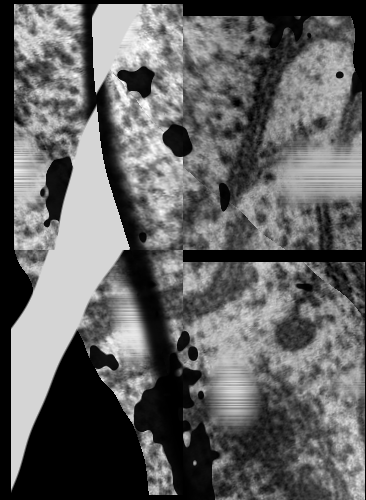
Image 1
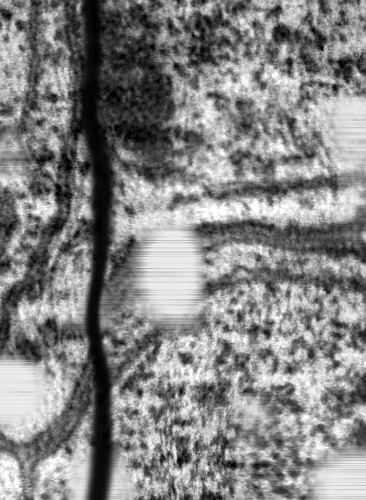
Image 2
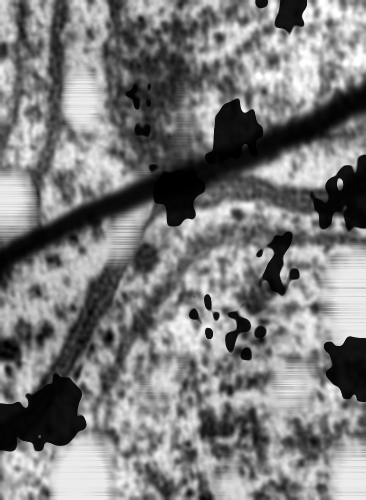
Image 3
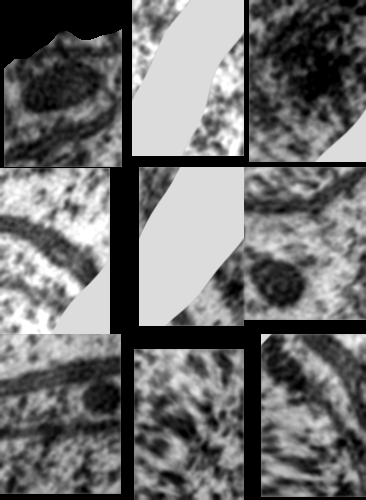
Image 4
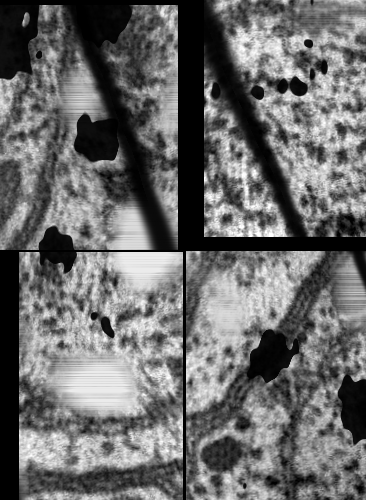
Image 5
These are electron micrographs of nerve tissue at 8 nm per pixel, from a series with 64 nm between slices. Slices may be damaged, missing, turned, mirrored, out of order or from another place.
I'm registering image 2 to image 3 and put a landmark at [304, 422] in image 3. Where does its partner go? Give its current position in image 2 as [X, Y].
[263, 453]

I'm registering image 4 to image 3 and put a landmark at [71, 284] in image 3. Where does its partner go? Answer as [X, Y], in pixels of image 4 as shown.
[61, 351]

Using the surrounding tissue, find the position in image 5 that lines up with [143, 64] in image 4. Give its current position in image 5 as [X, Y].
[291, 114]

